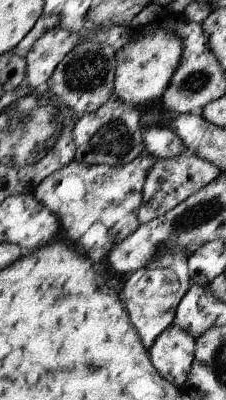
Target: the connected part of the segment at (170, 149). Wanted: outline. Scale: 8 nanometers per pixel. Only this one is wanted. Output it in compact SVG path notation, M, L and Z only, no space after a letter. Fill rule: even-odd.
M147 126L143 136L145 151L155 158L175 158L185 152L181 138L167 126Z

